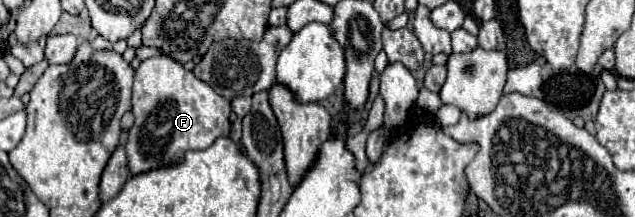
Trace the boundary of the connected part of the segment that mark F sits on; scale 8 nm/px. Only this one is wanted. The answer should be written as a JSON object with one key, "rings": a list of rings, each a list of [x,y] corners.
{"rings":[[[159,55],[141,61],[139,69],[135,71],[135,85],[133,85],[135,123],[129,129],[129,141],[125,145],[131,173],[137,175],[149,169],[177,163],[183,159],[183,153],[187,149],[203,149],[209,147],[217,137],[229,135],[229,127],[231,127],[229,113],[231,113],[231,103],[221,95],[217,95],[207,83],[197,79],[191,71],[185,71],[185,67],[179,65],[175,59],[167,55]]]}

